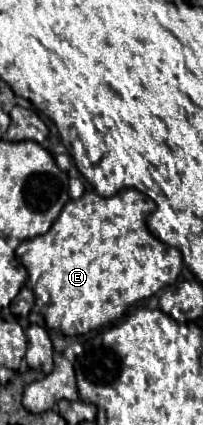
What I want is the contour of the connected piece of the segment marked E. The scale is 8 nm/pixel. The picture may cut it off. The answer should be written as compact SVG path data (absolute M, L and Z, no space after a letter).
M133 188L119 190L109 198L95 192L85 192L81 198L65 204L47 234L29 238L17 246L17 260L27 268L27 274L41 274L33 292L43 302L41 314L47 328L57 328L67 336L85 334L121 318L129 306L153 296L177 280L183 266L183 256L177 248L167 246L147 230L145 220L153 210L155 202Z

